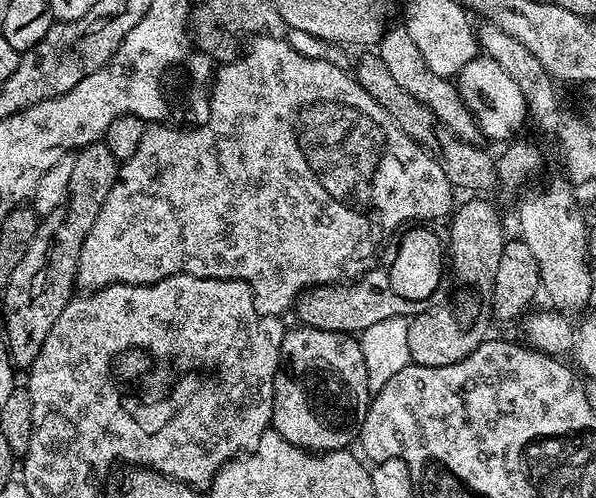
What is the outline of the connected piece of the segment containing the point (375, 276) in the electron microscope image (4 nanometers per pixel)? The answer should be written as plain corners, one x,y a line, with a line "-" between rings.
377,269
367,270
356,282
314,286
304,290
295,303
295,315
297,314
298,318
296,321
302,326
357,336
361,331
379,324
382,320
390,319
391,316
412,318
426,310
426,302
405,300
395,294
388,273
384,269

